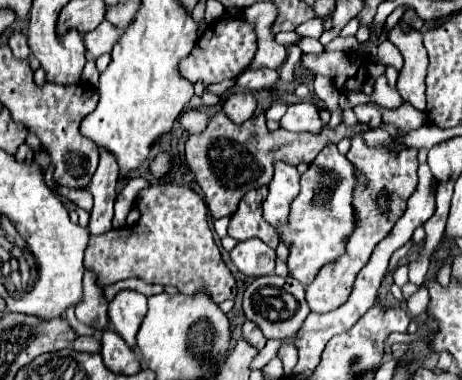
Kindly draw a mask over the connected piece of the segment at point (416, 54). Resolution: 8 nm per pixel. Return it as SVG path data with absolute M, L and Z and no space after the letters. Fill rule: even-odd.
M399 26L389 32L389 40L403 54L405 66L399 72L397 92L417 110L425 110L425 72L427 72L427 50L423 46L423 36L419 32L403 34Z

